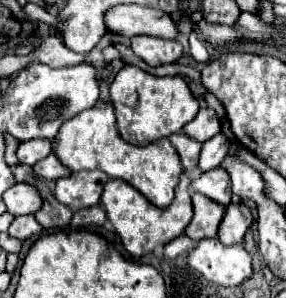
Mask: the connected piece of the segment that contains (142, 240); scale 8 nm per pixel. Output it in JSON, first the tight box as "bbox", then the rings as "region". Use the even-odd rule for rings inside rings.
{"bbox":[100,172,192,256],"region":[[[182,172],[172,204],[166,208],[158,208],[158,206],[150,204],[138,190],[134,190],[124,180],[108,180],[106,182],[100,202],[104,204],[104,208],[108,212],[108,220],[114,224],[116,234],[120,236],[124,248],[132,256],[144,256],[144,254],[152,252],[156,246],[164,246],[184,232],[184,228],[192,220],[192,202],[190,202],[188,186],[190,186],[190,178],[186,172]]]}

